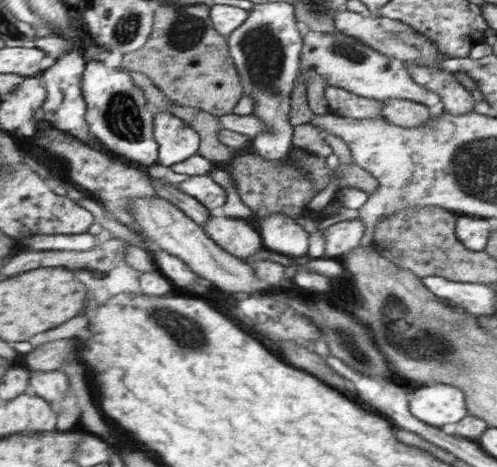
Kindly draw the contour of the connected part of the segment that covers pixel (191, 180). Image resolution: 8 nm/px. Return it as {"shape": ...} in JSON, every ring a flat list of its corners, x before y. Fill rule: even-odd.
{"shape":[[207,174,190,176,187,180,176,183,176,188,182,190,182,193,193,197,208,210,220,207,226,199,224,189]]}

